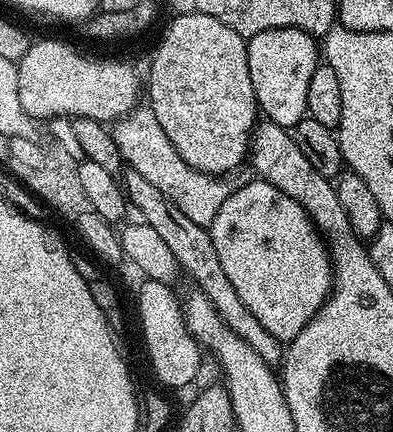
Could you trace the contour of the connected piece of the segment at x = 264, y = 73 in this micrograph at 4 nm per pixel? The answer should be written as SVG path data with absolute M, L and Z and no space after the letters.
M296 28L265 30L247 40L247 57L260 113L277 126L295 128L297 122L307 116L309 78L313 78L313 70L321 63L321 48L316 37Z

